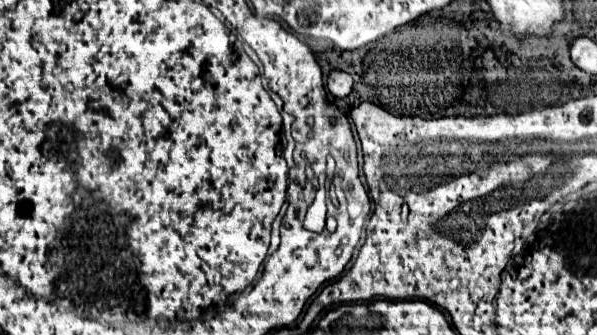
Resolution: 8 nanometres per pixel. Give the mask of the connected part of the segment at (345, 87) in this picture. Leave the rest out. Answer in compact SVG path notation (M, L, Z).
M333 70L327 78L327 88L335 98L347 98L353 92L353 78L347 72Z

